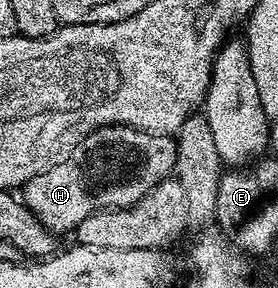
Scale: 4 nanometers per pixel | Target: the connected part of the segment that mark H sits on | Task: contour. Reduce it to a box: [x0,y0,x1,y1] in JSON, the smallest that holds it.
[22,125,176,234]

